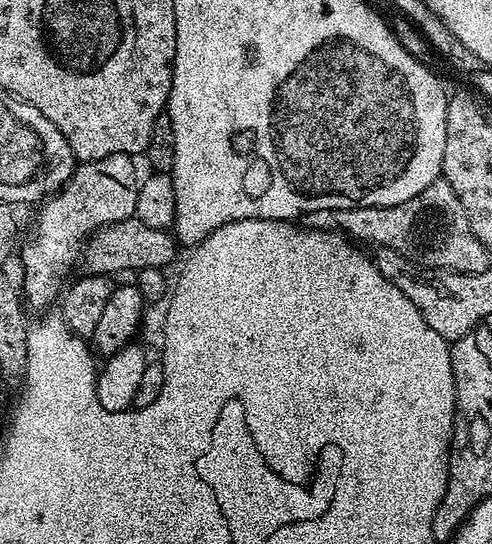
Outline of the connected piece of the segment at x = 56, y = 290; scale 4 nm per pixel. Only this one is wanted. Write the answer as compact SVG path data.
M119 153L118 155L106 155L106 159L94 159L93 161L85 161L77 164L76 168L72 171L72 177L65 184L63 189L59 190L55 195L49 196L47 200L39 206L40 214L36 217L36 226L32 229L32 234L28 237L28 242L24 246L21 244L18 249L18 257L20 253L20 265L24 268L24 289L22 285L22 297L29 306L33 305L36 309L47 310L52 300L61 296L62 290L65 288L66 282L64 283L64 276L68 273L68 268L75 263L76 260L81 260L82 257L82 246L85 244L87 238L93 236L96 230L100 229L103 225L110 225L113 221L124 221L128 217L135 217L136 215L136 200L138 199L138 191L140 190L138 184L138 176L136 177L136 169L132 166L133 158L127 153Z

